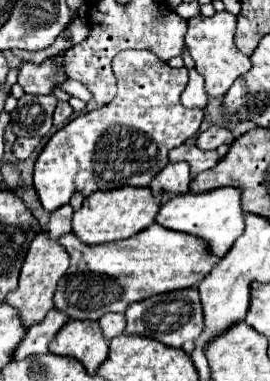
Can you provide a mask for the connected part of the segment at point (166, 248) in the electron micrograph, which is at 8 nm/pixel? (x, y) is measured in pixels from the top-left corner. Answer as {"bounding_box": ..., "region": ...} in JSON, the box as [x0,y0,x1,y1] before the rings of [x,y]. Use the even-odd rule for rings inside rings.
{"bounding_box":[55,222,221,320],"region":[[[157,222],[123,242],[87,246],[69,234],[61,236],[61,246],[69,252],[71,266],[55,292],[55,308],[77,320],[99,320],[107,312],[125,312],[129,304],[155,294],[197,288],[221,262],[199,236],[167,230]]]}

